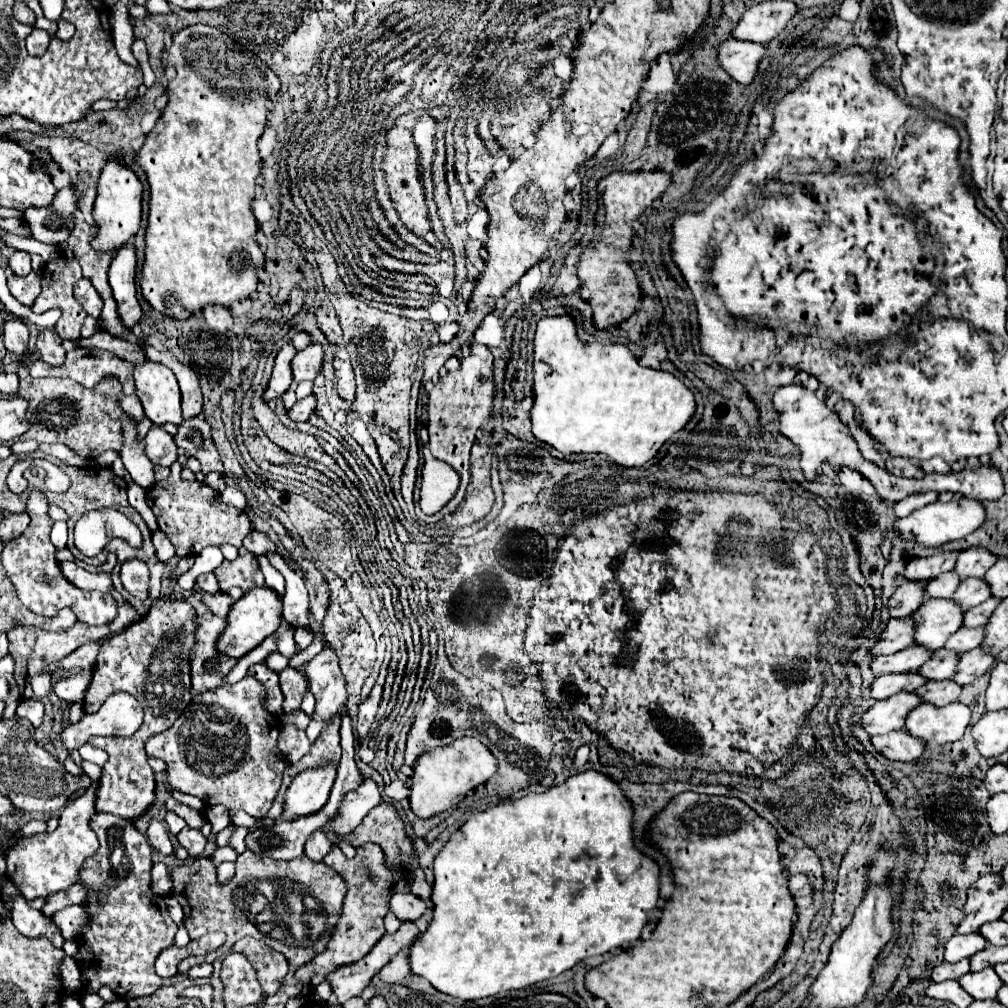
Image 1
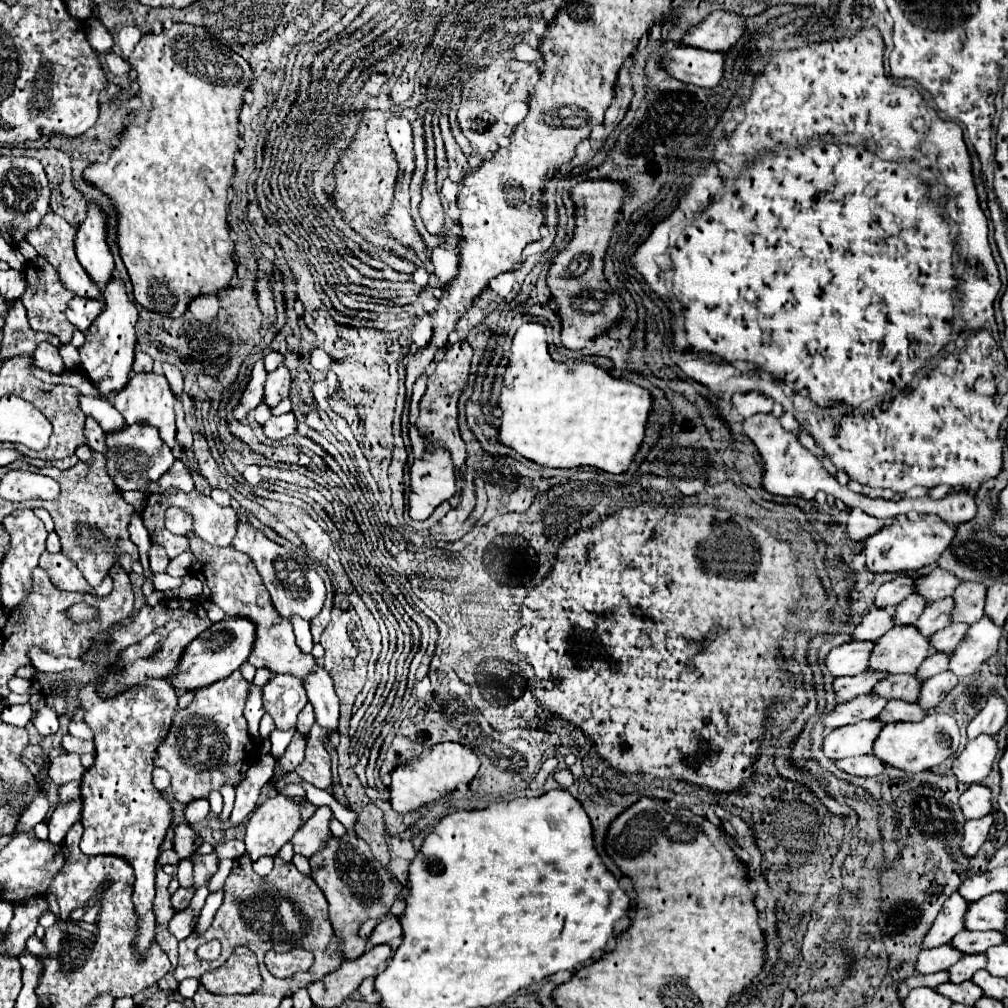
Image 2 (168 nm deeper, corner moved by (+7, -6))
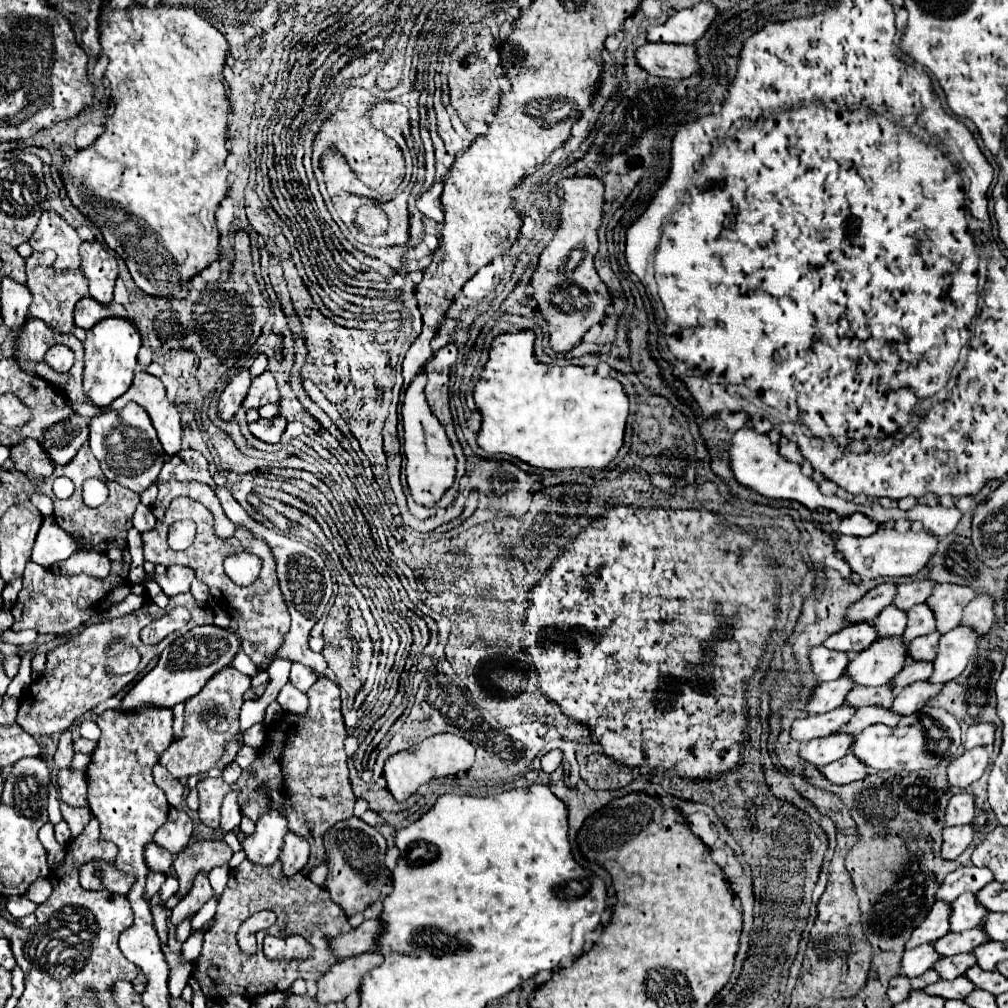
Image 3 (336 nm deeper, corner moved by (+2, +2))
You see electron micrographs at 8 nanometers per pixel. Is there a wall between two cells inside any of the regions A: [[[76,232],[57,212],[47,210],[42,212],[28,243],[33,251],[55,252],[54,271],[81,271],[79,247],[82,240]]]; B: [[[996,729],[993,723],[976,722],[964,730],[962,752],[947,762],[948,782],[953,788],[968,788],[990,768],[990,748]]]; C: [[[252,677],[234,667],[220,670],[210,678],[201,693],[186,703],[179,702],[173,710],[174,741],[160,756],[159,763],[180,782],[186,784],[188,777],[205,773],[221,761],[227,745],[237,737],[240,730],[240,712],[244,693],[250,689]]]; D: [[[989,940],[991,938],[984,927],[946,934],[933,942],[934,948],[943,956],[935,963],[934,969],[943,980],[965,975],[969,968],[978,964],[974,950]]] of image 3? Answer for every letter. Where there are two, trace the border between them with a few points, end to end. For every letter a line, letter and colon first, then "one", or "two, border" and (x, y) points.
A: one
B: two, border (989, 748), (985, 745), (975, 745), (969, 749), (962, 750)
C: two, border (185, 703), (181, 735), (174, 741)
D: two, border (973, 953), (961, 952), (943, 957)

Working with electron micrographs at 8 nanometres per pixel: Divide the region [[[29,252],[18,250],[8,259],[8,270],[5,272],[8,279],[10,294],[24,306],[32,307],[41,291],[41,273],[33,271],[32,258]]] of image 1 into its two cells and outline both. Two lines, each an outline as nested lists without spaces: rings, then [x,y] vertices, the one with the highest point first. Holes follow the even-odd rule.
[[[18,250],[12,253],[8,259],[8,270],[12,271],[13,274],[17,274],[17,276],[26,276],[33,272],[32,258],[29,252],[23,252],[22,250]]]
[[[7,270],[5,274],[10,294],[24,306],[32,307],[41,291],[41,273],[33,271],[26,276],[17,276]]]

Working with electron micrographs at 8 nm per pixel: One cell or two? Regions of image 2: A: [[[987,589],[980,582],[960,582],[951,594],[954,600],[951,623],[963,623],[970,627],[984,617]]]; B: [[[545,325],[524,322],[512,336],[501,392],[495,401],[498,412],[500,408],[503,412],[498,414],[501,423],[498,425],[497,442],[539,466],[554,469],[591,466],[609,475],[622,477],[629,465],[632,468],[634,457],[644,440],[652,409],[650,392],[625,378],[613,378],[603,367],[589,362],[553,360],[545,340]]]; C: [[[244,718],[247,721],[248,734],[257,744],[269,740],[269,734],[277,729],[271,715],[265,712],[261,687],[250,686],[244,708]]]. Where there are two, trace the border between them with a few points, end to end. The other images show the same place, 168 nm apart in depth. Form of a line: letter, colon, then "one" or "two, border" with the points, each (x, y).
A: one
B: one
C: two, border (265, 712), (258, 722), (258, 736), (262, 740)

